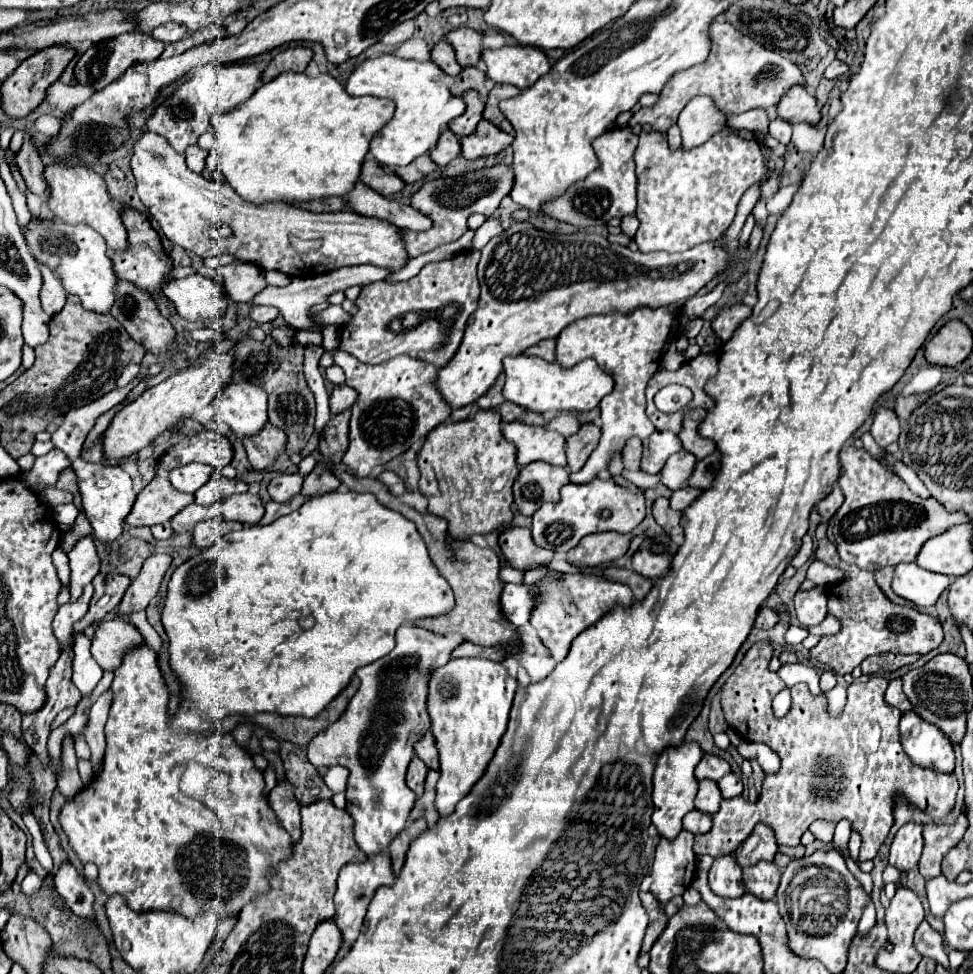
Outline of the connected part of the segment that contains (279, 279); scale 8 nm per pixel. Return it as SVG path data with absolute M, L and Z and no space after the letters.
M264 270L264 276L266 276L266 284L268 286L286 286L286 284L292 282L292 278L288 274L282 274L282 272Z

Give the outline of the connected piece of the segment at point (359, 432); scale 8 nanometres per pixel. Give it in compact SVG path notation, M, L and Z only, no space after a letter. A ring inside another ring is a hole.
M334 348L330 350L334 364L338 364L344 372L346 372L346 384L350 388L356 388L356 392L360 394L358 400L352 406L352 418L350 418L350 446L344 454L344 464L356 474L356 478L366 478L370 476L370 470L378 464L386 464L388 460L404 454L418 438L428 436L440 422L446 422L450 418L450 408L444 400L438 400L438 392L432 386L432 378L436 378L436 366L432 366L430 362L412 358L408 354L400 354L396 358L392 358L390 362L372 366L372 364L364 364L360 362L356 356Z

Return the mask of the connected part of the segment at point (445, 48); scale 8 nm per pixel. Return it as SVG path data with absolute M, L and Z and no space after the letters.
M440 40L434 48L432 48L432 60L448 74L448 76L458 76L462 66L456 62L456 52L452 50L452 44L448 44L446 40Z

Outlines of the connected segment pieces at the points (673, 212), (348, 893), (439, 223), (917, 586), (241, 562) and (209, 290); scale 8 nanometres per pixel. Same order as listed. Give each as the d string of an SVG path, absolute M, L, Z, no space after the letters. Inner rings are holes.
M642 132L640 142L634 154L636 160L636 170L638 170L638 210L636 216L640 220L640 228L634 236L634 242L638 244L640 252L684 252L688 248L694 248L702 242L714 242L720 238L720 234L732 224L736 216L736 206L742 198L742 194L760 182L760 198L770 200L778 188L780 188L780 172L774 168L768 180L764 180L768 172L768 164L764 164L764 154L758 142L752 140L742 140L734 136L732 132L716 132L708 142L682 152L676 150L670 154L668 142L664 138L658 138L662 134L652 132Z
M380 852L376 856L370 856L368 860L360 862L360 864L348 864L340 870L338 876L338 888L334 894L334 904L336 904L336 926L342 932L342 940L344 944L352 946L362 930L362 922L368 910L368 904L376 892L378 886L392 886L394 884L394 872L392 872L392 864L390 864L390 854L388 852Z
M496 164L492 168L468 172L456 178L438 178L432 182L424 182L422 188L412 196L412 206L434 220L432 230L428 232L410 232L408 230L408 256L416 258L424 252L434 250L436 246L458 240L464 234L464 226L470 214L478 212L490 218L498 208L500 200L512 188L512 170L504 164Z
M900 564L894 568L892 590L920 608L934 606L940 594L948 588L948 584L950 584L948 576L928 572L918 564Z
M346 490L346 492L328 492L322 496L312 496L296 512L290 512L288 516L280 516L272 524L266 524L266 526L256 524L256 526L226 534L212 548L198 552L194 558L186 560L182 566L174 570L168 582L168 596L164 600L164 612L162 612L162 624L166 628L168 642L170 642L168 646L170 664L186 688L184 692L186 698L184 698L180 712L176 714L174 726L198 730L198 728L208 728L214 722L224 720L228 714L254 716L258 712L276 712L284 716L314 718L348 686L356 668L366 666L386 656L388 652L392 652L396 644L396 630L404 622L414 622L418 618L444 616L452 608L454 608L454 594L448 582L440 578L436 566L432 564L426 544L420 538L414 522L404 518L400 512L394 512L382 506L372 494L356 494L352 490Z
M200 274L168 282L164 296L174 302L176 312L188 322L220 318L228 306L224 290Z

